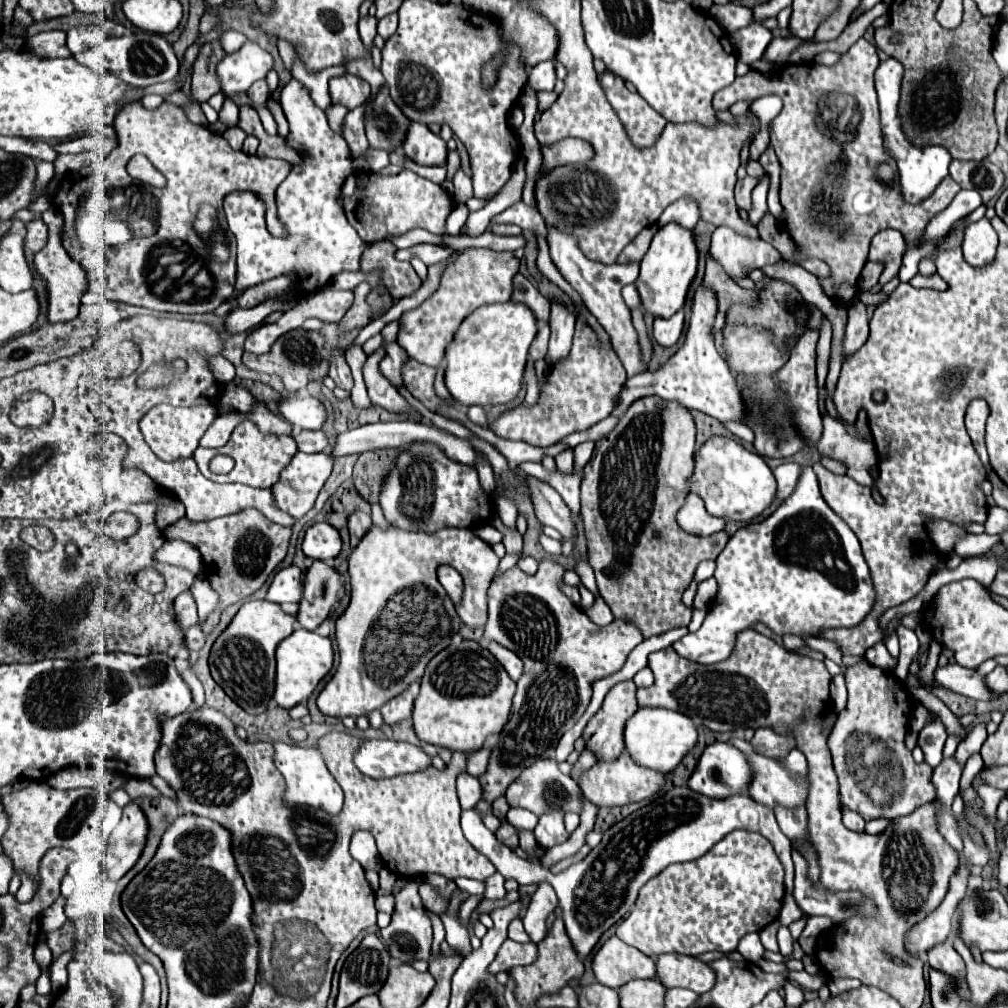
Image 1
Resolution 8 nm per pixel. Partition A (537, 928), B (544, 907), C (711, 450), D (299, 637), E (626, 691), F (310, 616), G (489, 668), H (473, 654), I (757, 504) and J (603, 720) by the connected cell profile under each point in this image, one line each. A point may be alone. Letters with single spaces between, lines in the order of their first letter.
A B
C I
D
E J
F
G H

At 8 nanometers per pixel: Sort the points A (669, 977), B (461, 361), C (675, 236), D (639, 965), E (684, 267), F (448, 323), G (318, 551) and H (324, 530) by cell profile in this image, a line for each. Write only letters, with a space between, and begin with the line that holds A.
A
B
C E
D
F
G H

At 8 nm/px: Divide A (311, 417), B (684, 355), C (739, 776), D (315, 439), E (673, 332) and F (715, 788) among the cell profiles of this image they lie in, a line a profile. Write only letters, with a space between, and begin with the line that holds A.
A
B
C F
D
E

